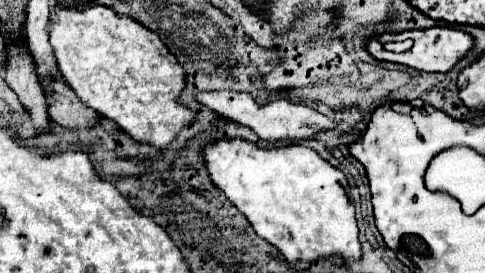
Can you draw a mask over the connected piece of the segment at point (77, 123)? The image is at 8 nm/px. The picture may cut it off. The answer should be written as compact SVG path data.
M55 80L51 84L51 90L45 92L47 98L47 112L49 116L61 124L63 128L69 130L81 130L81 128L89 128L95 126L99 122L99 114L85 106L79 96L61 80Z

